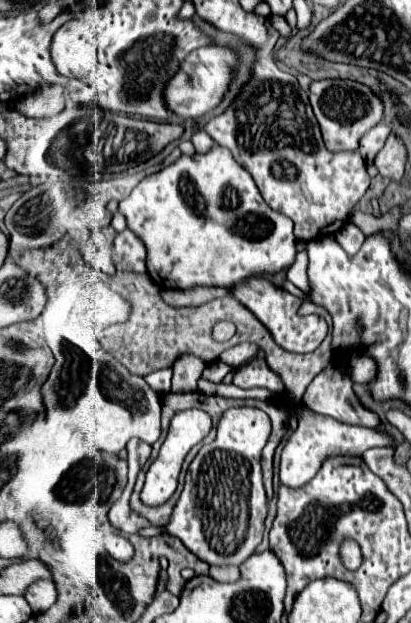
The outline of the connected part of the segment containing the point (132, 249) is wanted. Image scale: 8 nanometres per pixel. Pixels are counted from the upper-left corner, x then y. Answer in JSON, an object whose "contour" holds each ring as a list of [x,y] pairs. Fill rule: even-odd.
{"contour":[[[125,229],[115,239],[113,261],[115,261],[117,269],[143,273],[143,271],[147,271],[147,249],[133,231]]]}

